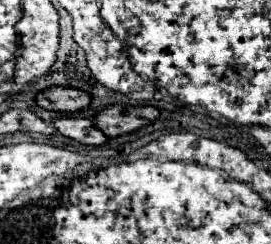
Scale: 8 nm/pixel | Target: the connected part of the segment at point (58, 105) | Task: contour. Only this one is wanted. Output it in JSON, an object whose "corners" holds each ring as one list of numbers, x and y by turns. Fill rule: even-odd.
{"corners":[[51,86,37,96,37,104,55,112,79,112,91,104,91,96,83,90]]}

